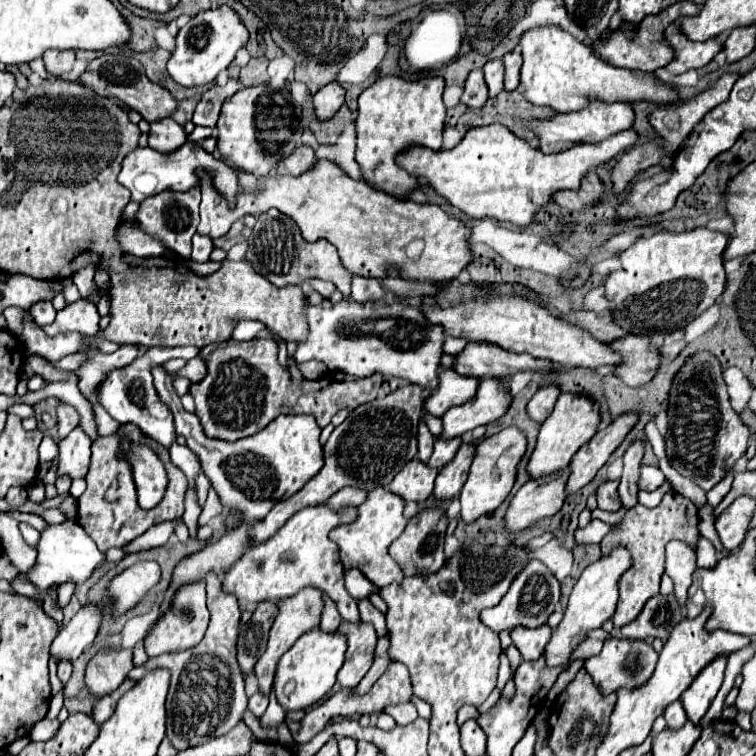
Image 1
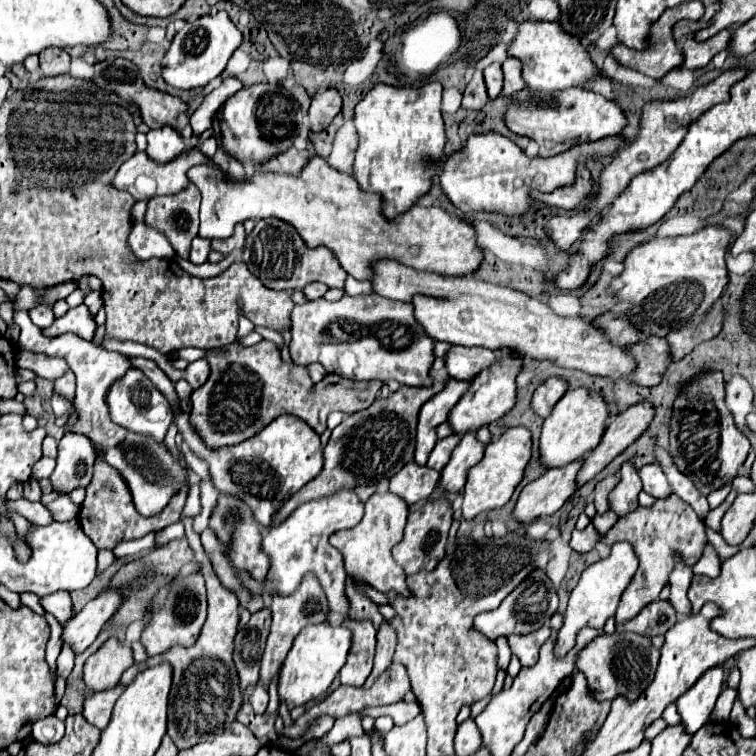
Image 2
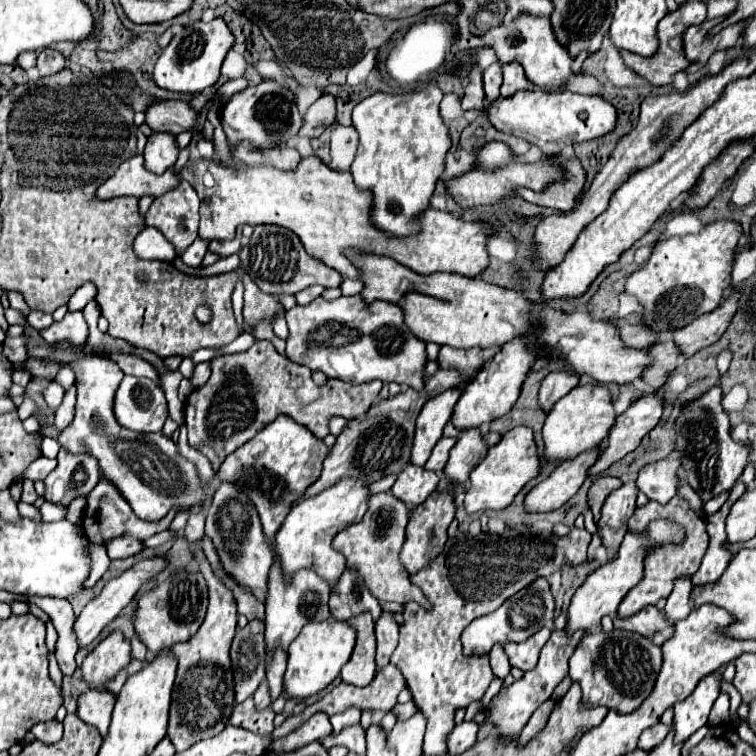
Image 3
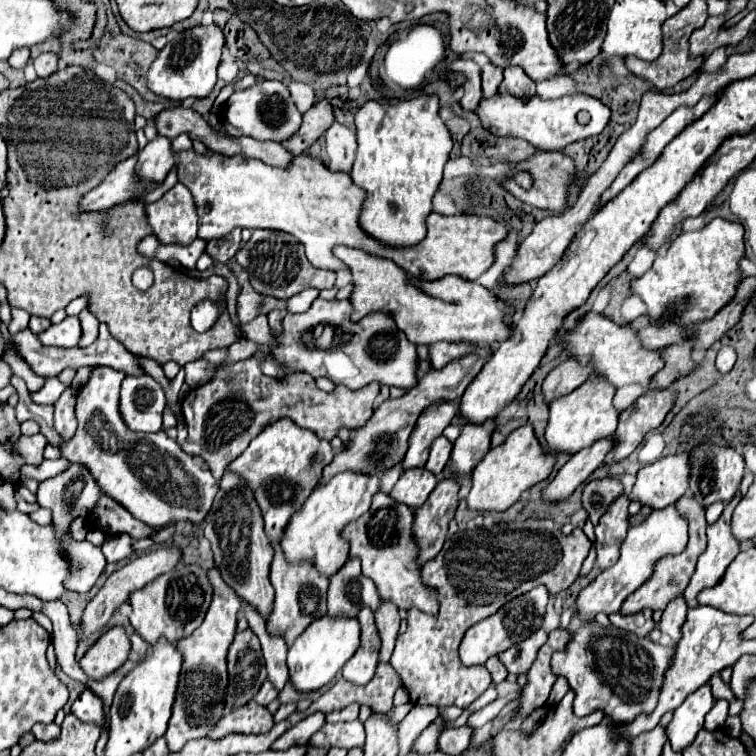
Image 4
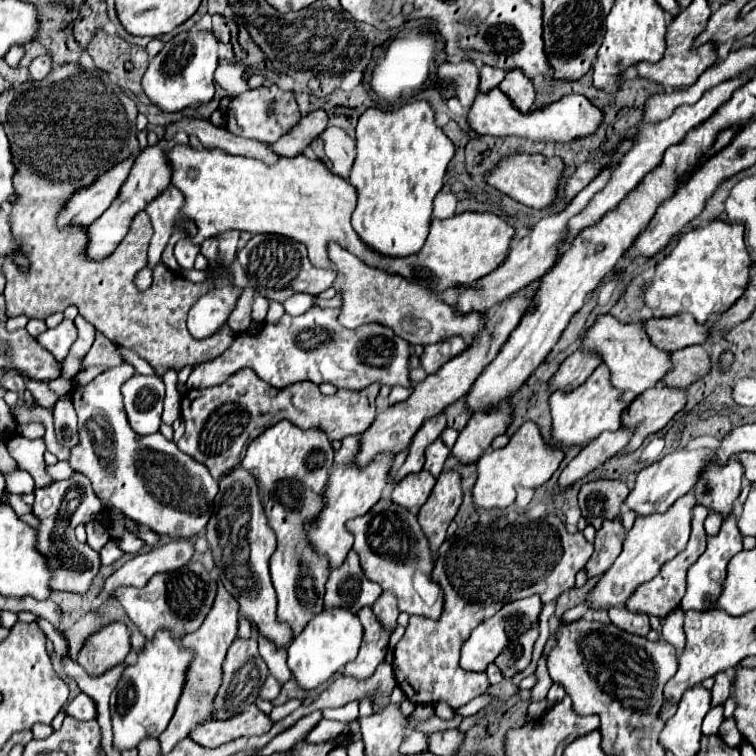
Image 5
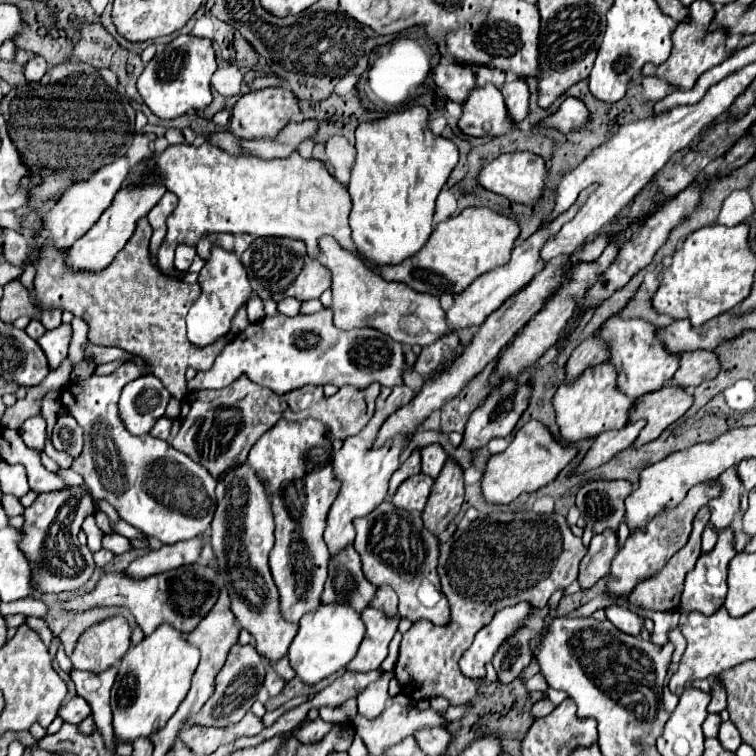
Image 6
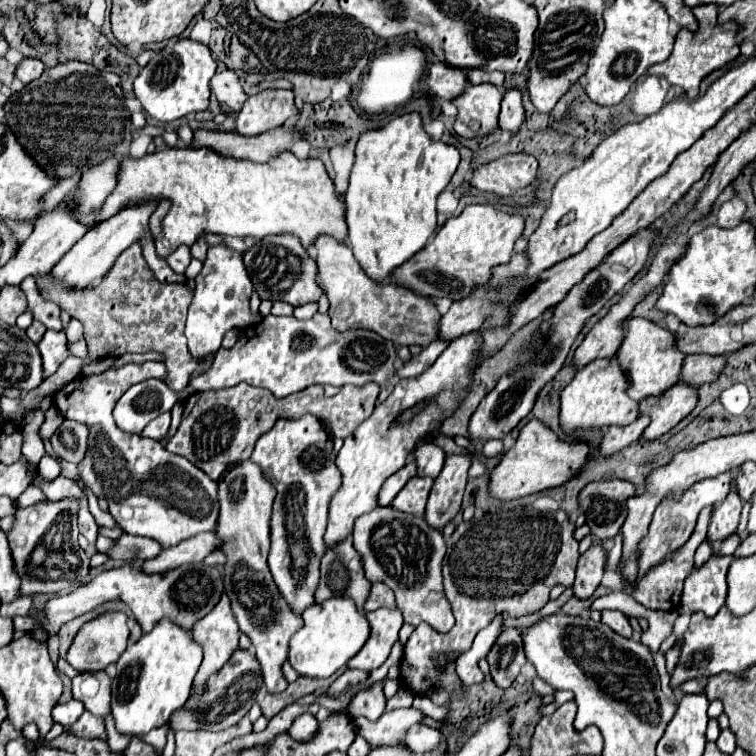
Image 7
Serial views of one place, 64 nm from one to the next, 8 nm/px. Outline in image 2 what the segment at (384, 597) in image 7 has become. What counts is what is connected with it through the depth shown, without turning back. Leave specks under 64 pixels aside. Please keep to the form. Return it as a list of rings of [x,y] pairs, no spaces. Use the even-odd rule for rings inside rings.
[[[384,620],[378,628],[378,644],[376,644],[376,658],[374,658],[374,670],[370,678],[366,680],[364,688],[372,686],[374,680],[392,664],[392,654],[396,648],[396,632],[390,626],[390,620]]]

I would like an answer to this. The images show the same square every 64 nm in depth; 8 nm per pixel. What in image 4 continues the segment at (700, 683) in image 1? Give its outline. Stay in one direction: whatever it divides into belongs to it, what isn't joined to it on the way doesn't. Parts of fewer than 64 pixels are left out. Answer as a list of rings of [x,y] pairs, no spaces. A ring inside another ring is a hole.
[[[702,684],[696,692],[692,692],[692,696],[686,696],[684,704],[674,710],[672,722],[666,726],[666,736],[676,752],[682,752],[688,748],[688,744],[692,744],[696,734],[702,730],[704,716],[712,710],[712,706],[712,690],[708,684]]]

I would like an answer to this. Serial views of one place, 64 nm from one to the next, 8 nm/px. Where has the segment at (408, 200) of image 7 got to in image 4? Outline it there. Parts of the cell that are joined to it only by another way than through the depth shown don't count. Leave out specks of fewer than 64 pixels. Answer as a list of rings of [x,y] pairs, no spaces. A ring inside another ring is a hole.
[[[418,96],[394,106],[366,102],[356,112],[358,152],[350,178],[366,192],[358,224],[384,246],[416,246],[426,236],[426,218],[432,212],[432,196],[442,182],[444,164],[452,152],[452,138],[438,116],[436,96]]]

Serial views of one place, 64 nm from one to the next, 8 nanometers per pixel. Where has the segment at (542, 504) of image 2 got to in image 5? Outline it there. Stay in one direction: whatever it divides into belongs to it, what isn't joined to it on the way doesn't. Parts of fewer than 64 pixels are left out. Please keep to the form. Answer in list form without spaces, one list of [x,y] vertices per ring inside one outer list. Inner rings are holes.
[[[620,428],[616,432],[604,432],[602,436],[598,436],[596,440],[592,440],[588,446],[584,446],[584,450],[564,468],[562,476],[560,476],[560,486],[568,488],[574,482],[578,482],[580,478],[584,478],[586,474],[590,474],[594,468],[602,466],[606,462],[606,458],[616,456],[618,452],[622,452],[626,448],[626,444],[632,438],[632,428]]]

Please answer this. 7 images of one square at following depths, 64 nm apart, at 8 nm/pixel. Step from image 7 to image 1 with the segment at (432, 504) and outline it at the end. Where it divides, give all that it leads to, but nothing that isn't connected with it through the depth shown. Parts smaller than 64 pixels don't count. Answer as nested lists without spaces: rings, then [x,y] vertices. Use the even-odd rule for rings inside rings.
[[[430,506],[420,510],[414,518],[408,520],[406,530],[402,532],[402,536],[390,546],[390,556],[398,562],[398,566],[402,568],[402,572],[406,576],[414,576],[414,574],[432,574],[438,572],[440,566],[444,566],[444,536],[446,536],[446,528],[448,528],[448,518],[446,512],[442,512],[438,506]]]

